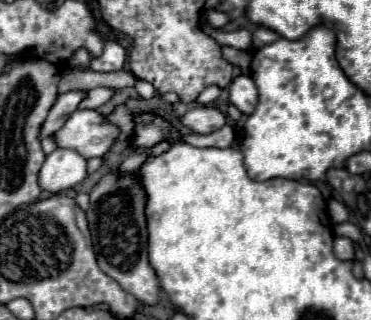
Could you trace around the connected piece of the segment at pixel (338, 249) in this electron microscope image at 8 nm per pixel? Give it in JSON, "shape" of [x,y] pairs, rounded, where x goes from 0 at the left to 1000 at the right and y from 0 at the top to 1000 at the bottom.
{"shape":[[[903,741],[898,753],[898,791],[914,809],[951,809],[957,784],[951,784],[951,753],[935,741]]]}

